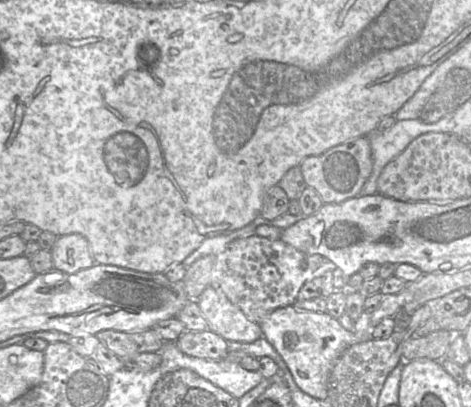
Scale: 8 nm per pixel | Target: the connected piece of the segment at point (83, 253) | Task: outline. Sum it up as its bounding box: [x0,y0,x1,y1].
[51,233,95,274]

